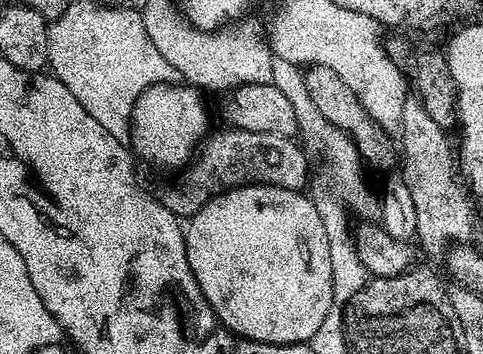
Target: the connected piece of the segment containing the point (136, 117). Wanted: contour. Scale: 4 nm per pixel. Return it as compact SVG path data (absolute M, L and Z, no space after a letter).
M194 85L175 86L150 87L137 99L135 111L131 115L130 142L140 160L143 158L145 162L156 163L159 167L182 169L191 162L193 152L198 148L201 137L208 134L209 126L207 107L199 103L200 88Z

